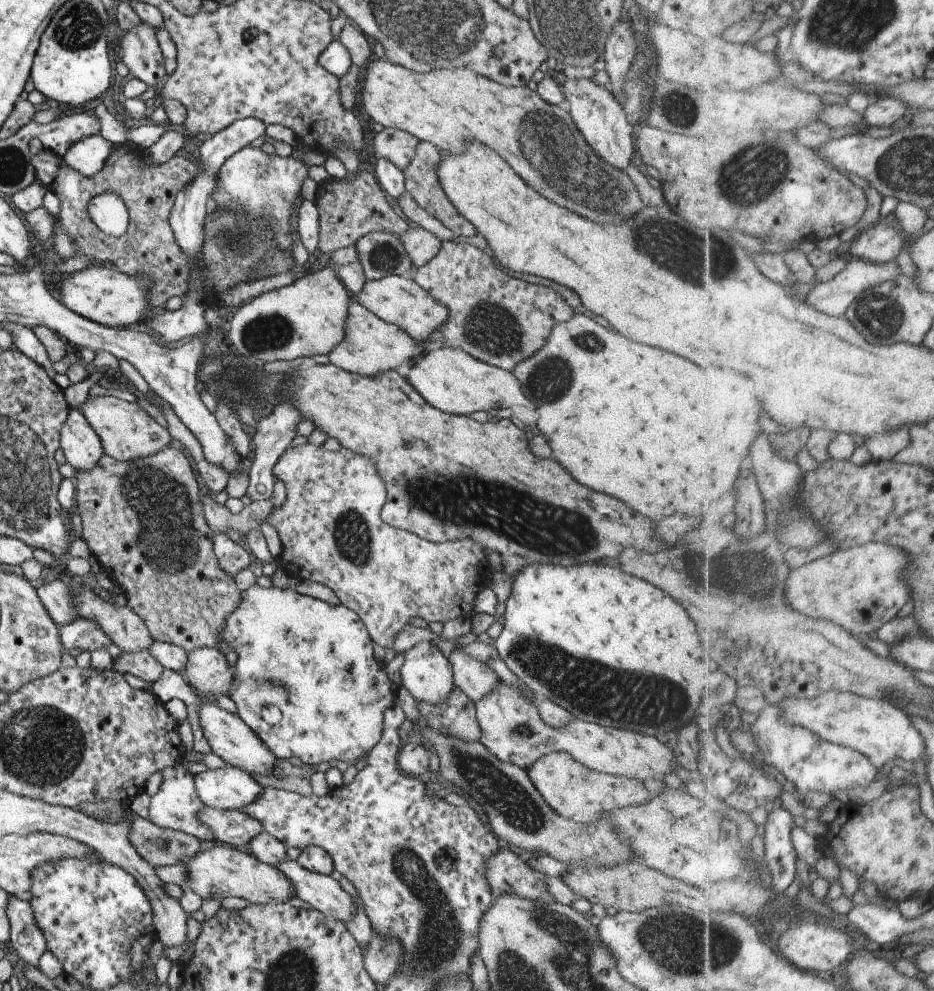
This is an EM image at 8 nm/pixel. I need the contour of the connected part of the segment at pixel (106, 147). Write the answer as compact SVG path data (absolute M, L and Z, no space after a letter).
M93 134L71 144L71 148L63 154L62 159L68 167L83 177L90 178L101 171L113 146L116 144L105 140L100 134Z

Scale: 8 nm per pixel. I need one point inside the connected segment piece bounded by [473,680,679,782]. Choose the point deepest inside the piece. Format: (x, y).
(511, 730)

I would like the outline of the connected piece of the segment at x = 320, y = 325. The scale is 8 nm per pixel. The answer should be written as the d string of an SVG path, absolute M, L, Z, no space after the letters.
M333 261L330 264L328 262L328 266L322 267L321 270L301 276L289 285L261 294L233 309L228 318L227 336L235 346L235 352L259 365L275 360L293 360L299 356L328 355L346 335L347 307L351 299L349 292L335 276L335 265Z

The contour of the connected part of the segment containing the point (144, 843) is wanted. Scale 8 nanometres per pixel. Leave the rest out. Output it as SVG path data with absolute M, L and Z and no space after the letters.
M129 808L122 819L126 817L129 820L128 841L135 852L152 867L185 863L205 846L197 837L161 828L153 821L138 816Z

